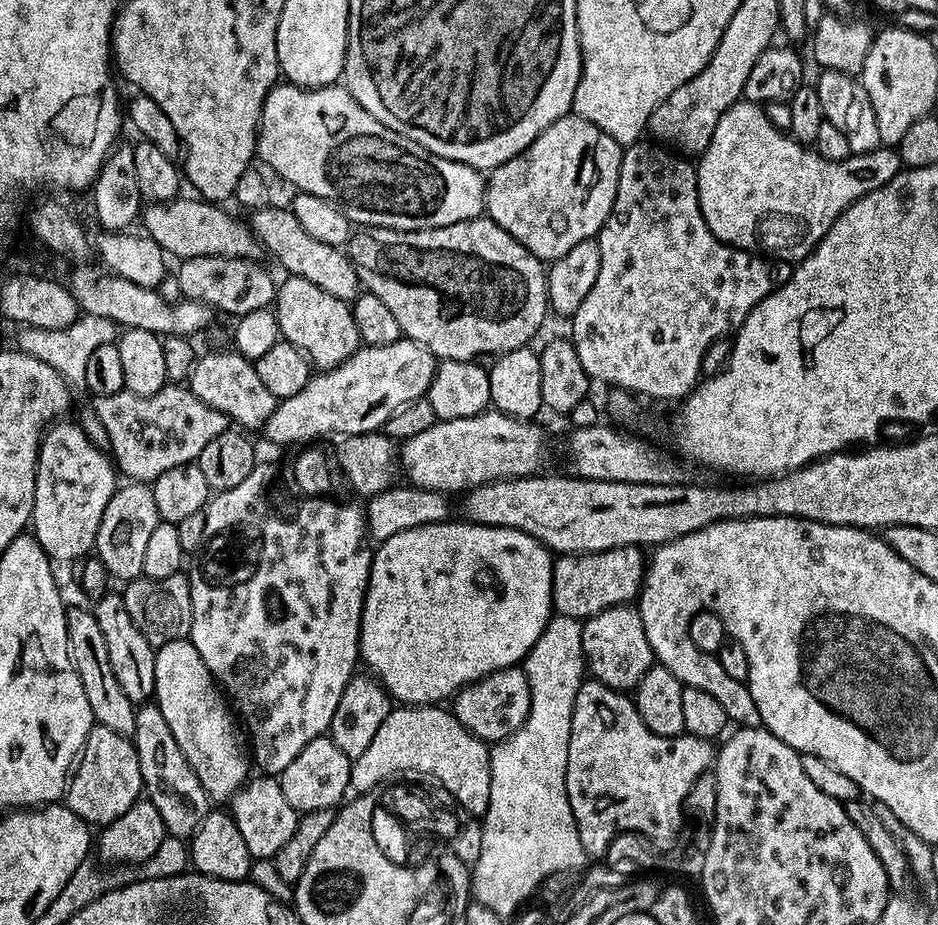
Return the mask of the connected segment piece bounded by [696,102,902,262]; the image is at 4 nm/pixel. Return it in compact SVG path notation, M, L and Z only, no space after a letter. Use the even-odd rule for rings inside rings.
M738 102L734 106L730 106L730 110L726 110L722 114L722 118L718 118L718 126L714 126L714 138L710 138L710 146L706 146L706 150L700 153L698 163L696 164L698 202L700 203L702 218L706 222L706 226L710 226L710 230L723 244L730 244L734 248L742 248L750 252L763 254L768 258L777 256L780 260L799 262L812 253L813 248L816 247L816 243L828 233L832 223L834 223L853 202L866 194L870 194L874 190L878 190L882 186L886 186L900 173L902 170L900 154L895 147L881 146L869 152L855 153L838 162L830 162L826 158L819 156L811 147L799 144L787 131L781 130L781 132L779 132L779 130L772 125L771 118L768 117L763 110L765 109L761 107L759 103Z

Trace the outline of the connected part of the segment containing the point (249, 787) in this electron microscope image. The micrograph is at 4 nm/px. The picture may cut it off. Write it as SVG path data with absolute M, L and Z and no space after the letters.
M268 774L257 777L257 780L252 778L241 785L232 796L230 815L246 841L246 850L250 850L253 861L271 860L279 854L282 846L286 846L297 835L298 813L290 806L290 802L286 802L279 779Z

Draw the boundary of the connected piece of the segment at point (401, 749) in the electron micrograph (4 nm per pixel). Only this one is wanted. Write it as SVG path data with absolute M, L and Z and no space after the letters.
M418 704L393 707L391 714L378 726L378 734L361 756L351 761L352 773L348 784L356 794L368 794L383 780L399 772L421 772L437 780L458 803L467 815L482 818L490 806L490 758L489 745L467 732L459 719L452 716L444 706Z

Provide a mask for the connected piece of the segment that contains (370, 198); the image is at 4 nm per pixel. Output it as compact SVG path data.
M287 82L277 83L276 87L270 90L266 102L262 106L260 115L260 131L256 134L256 156L264 159L282 179L288 184L293 184L293 189L309 192L323 200L329 200L332 204L339 207L341 212L346 214L349 222L356 226L367 226L369 228L393 228L399 232L417 232L427 228L441 228L457 224L463 220L475 220L485 211L484 190L486 180L477 169L472 168L469 164L463 164L457 160L447 160L390 130L374 114L370 114L363 108L357 100L349 94L347 88L343 86L329 86L326 88L299 88L297 84Z

